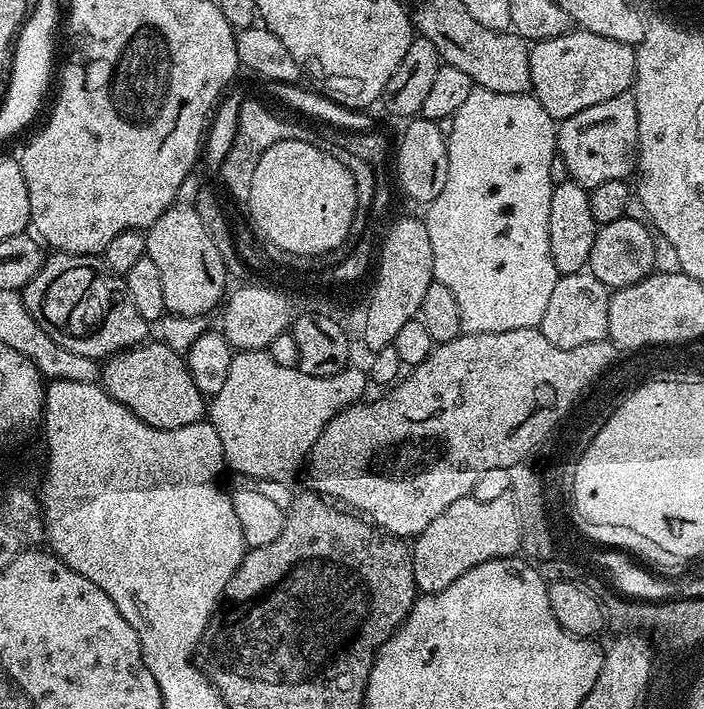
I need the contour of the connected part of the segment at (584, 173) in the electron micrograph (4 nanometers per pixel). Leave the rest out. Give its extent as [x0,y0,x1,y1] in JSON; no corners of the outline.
[556,91,639,190]

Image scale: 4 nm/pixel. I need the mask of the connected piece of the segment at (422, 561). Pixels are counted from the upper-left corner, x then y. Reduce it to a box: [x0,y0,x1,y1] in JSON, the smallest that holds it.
[411,494,521,594]

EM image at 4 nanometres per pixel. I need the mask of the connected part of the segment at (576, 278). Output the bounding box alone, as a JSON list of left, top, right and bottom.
[539,271,610,348]

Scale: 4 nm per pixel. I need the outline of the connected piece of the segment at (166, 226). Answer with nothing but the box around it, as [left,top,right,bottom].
[144,204,230,318]

